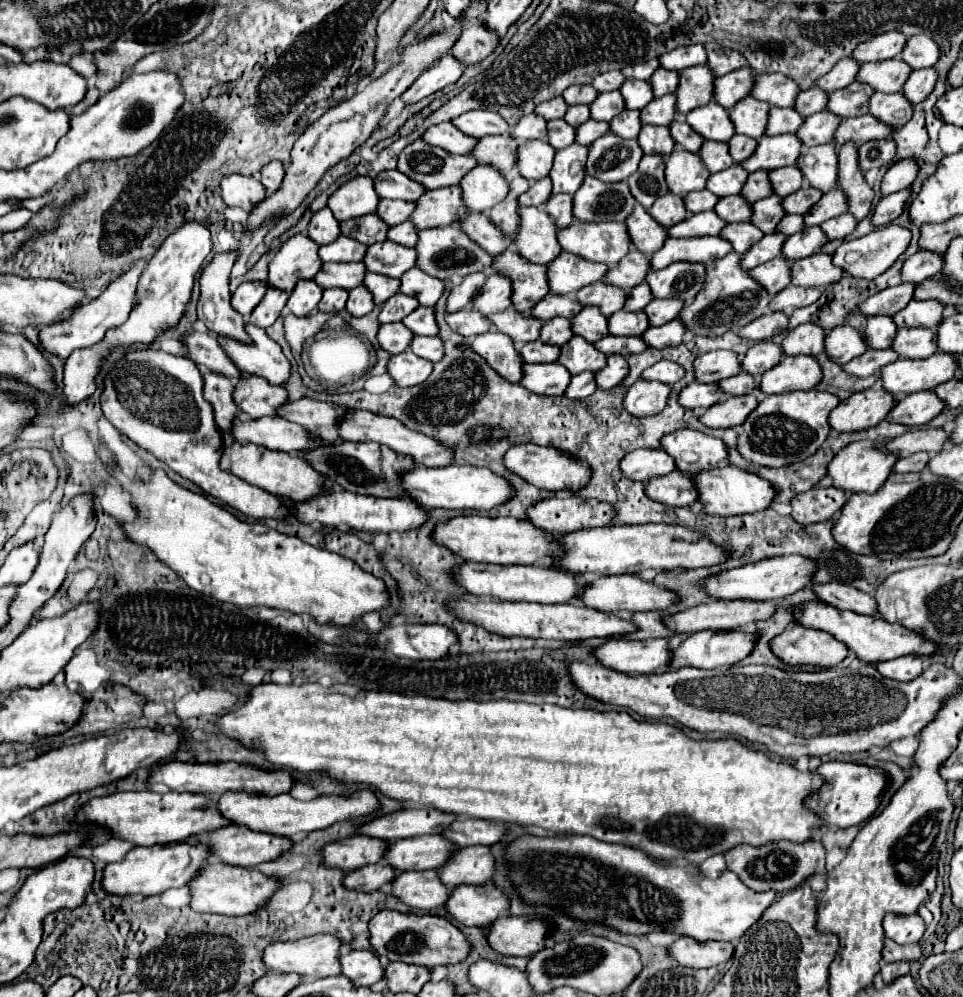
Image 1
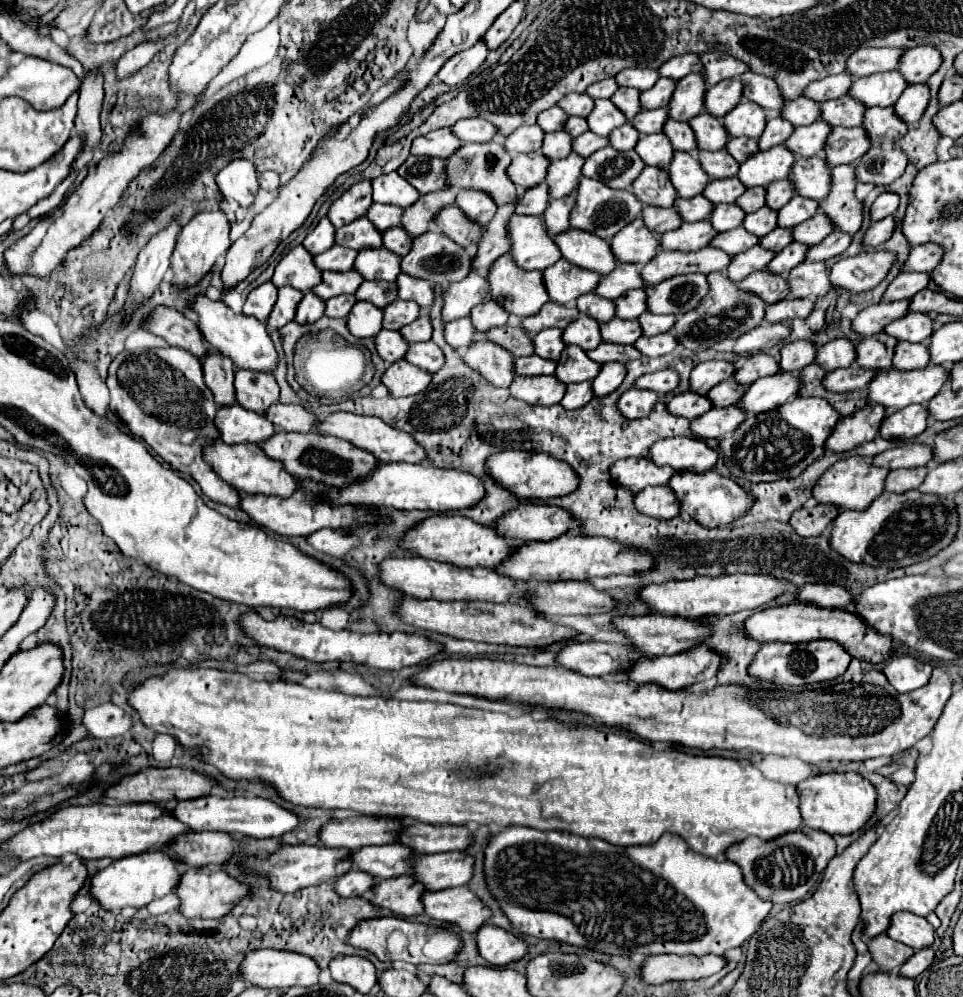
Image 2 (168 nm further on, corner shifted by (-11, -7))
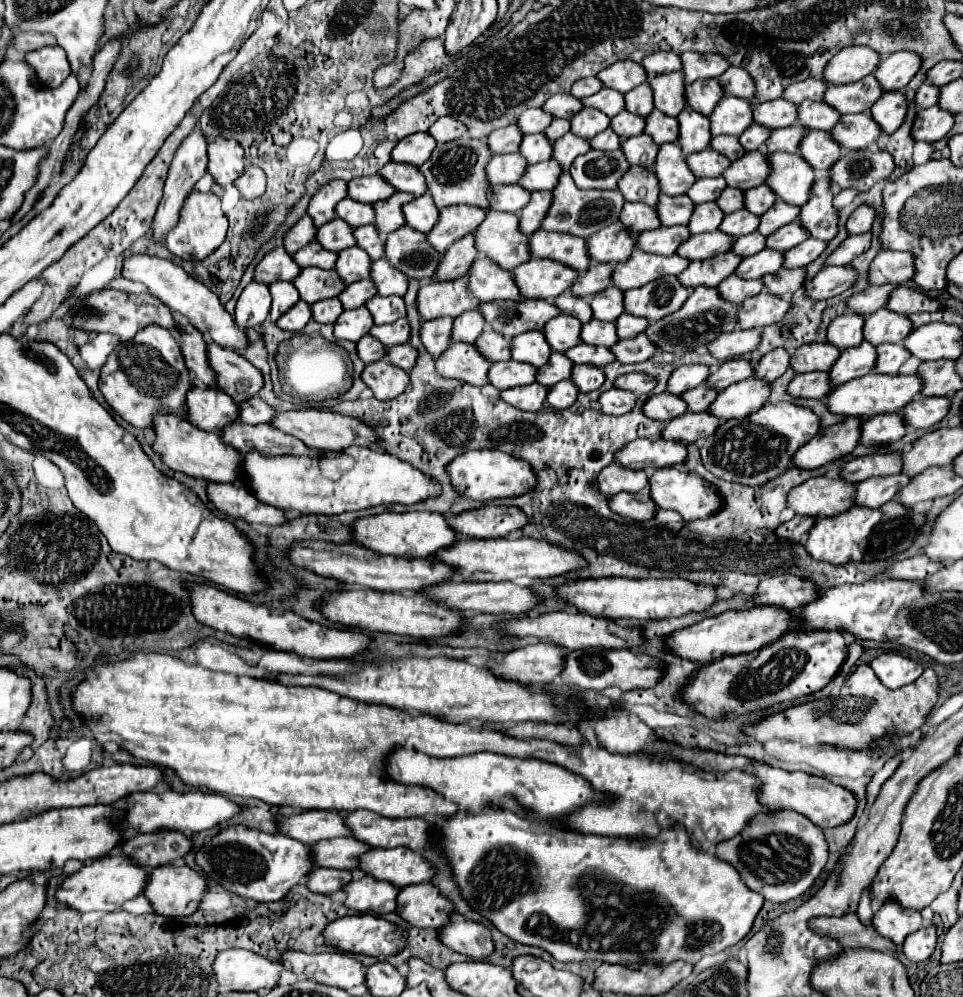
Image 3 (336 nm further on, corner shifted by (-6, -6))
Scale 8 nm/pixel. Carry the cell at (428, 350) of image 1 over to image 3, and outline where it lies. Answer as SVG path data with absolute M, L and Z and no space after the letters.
M402 343L402 345L394 345L386 349L386 357L392 365L410 371L416 363L416 349L410 343Z

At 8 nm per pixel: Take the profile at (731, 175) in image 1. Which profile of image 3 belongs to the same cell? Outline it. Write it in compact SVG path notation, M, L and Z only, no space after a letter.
M714 177L714 179L696 179L694 185L686 191L686 195L698 205L698 203L706 203L706 201L714 201L722 189L726 187L726 181L722 177Z

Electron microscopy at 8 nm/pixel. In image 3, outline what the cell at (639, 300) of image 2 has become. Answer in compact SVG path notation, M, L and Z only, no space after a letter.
M608 287L606 291L600 291L592 297L590 307L594 311L594 319L600 321L616 321L618 315L622 315L622 291L616 287Z

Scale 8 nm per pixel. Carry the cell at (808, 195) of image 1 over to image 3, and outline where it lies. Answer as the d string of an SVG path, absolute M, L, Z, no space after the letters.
M776 201L774 207L770 207L770 211L766 211L766 215L760 217L760 225L758 225L758 233L762 235L770 235L776 229L780 229L786 223L792 223L798 219L798 207L788 205L784 201Z

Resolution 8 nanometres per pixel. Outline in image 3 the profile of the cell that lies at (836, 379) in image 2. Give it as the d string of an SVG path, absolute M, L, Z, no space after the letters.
M804 373L796 375L790 383L786 393L792 397L806 397L806 399L824 399L830 393L828 373Z

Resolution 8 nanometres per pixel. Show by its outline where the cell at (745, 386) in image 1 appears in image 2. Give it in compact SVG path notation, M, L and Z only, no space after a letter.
M725 380L723 384L717 384L715 388L711 388L707 396L715 406L733 406L743 398L745 390L747 388L743 388L743 384L735 384L735 380Z

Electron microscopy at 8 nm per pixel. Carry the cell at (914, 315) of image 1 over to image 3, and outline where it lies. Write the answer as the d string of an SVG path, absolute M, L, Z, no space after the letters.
M878 309L864 317L864 339L874 347L880 343L904 343L908 333L912 331L912 323L906 315L898 315L888 309Z

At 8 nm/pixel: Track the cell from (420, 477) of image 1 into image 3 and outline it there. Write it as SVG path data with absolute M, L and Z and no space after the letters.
M346 447L346 451L324 451L316 459L304 455L274 455L266 457L258 451L242 455L242 477L248 489L262 499L262 503L278 507L280 511L298 515L340 515L346 511L360 511L376 505L404 503L412 505L428 497L440 495L440 485L422 475L418 469L396 459L390 453L370 447Z

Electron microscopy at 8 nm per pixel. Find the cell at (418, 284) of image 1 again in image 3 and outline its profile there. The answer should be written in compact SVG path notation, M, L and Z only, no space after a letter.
M384 257L372 263L370 279L376 285L378 295L382 295L382 297L388 297L388 295L402 297L406 293L406 289L408 289L406 275L402 275L398 269L394 269Z

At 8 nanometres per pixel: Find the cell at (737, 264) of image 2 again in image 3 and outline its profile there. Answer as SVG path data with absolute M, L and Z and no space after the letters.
M726 251L722 255L714 255L704 261L692 261L690 267L686 267L686 271L682 271L678 275L678 281L690 289L694 289L698 285L718 287L718 283L722 279L732 275L732 271L738 267L740 261L742 261L742 257L734 255L732 251Z

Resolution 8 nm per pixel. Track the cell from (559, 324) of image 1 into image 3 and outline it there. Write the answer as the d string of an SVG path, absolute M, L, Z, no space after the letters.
M530 331L510 341L510 355L518 363L530 363L534 367L542 367L550 359L552 349L544 339L542 331Z

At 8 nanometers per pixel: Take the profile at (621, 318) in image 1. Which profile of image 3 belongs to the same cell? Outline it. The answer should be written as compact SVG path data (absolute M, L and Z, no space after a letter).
M592 319L590 323L582 325L580 339L586 345L602 345L602 347L612 347L618 341L614 323L602 323L598 319Z

